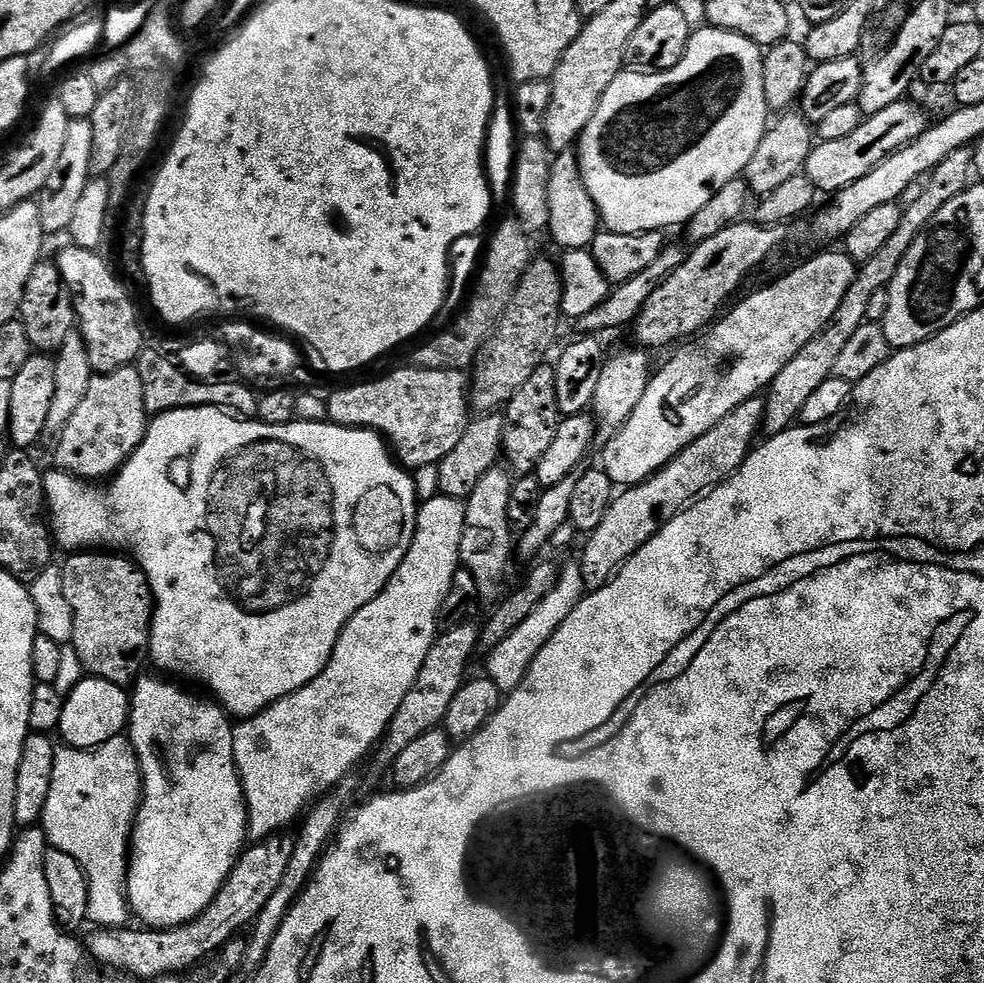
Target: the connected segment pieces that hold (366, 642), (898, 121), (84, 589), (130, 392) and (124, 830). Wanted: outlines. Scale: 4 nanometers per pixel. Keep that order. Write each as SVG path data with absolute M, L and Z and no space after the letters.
M439 464L415 469L414 479L416 499L423 503L416 513L416 533L410 550L392 575L392 581L346 622L330 662L314 682L281 700L273 700L266 711L241 719L232 729L236 769L240 771L240 784L248 803L248 834L253 841L291 829L288 827L292 823L295 825L320 797L355 769L352 767L364 755L367 757L379 745L388 723L398 714L398 706L402 706L402 698L410 694L426 654L430 654L430 646L438 635L436 619L440 607L446 594L450 594L456 569L461 567L460 543L466 510L465 501L440 495Z
M905 98L886 106L886 110L878 110L878 114L865 118L858 130L848 135L847 138L837 138L834 142L820 140L813 143L810 158L804 163L804 175L814 182L817 193L835 194L846 186L858 182L878 166L878 162L886 162L890 154L902 150L914 138L921 136L930 127L930 119L923 112L924 108L919 103Z
M85 550L67 557L68 561L62 564L60 573L62 574L62 590L66 590L66 602L70 602L70 610L74 614L74 634L70 641L70 648L76 651L76 656L80 659L80 664L92 676L97 676L100 680L109 680L112 684L128 684L131 685L133 681L141 675L140 672L144 668L144 660L149 659L150 656L150 641L152 639L152 609L154 601L152 599L152 588L148 584L146 574L140 569L140 565L136 563L135 559L129 558L124 554L105 554L100 550Z
M134 366L93 375L90 390L58 434L55 467L89 482L104 482L123 468L148 432L150 413L142 402L142 378Z
M127 735L110 738L110 742L106 742L97 748L57 747L56 753L54 754L54 778L50 778L50 798L46 798L46 810L44 811L42 827L51 847L62 850L62 854L70 854L70 858L75 858L78 861L78 866L82 866L82 870L86 870L86 878L90 886L90 906L88 907L87 923L89 925L96 924L92 926L100 930L129 927L130 921L134 916L132 907L128 904L128 866L130 863L132 829L136 823L136 813L140 810L141 799L142 777L140 774L140 761L136 759L133 753L132 741L128 739Z

